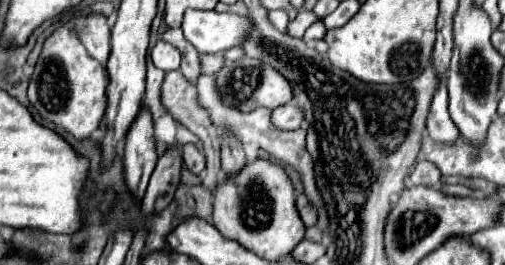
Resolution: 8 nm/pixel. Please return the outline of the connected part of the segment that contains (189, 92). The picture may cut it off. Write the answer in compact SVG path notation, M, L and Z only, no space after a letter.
M179 70L175 72L167 72L165 78L163 78L163 84L161 84L161 104L165 106L165 110L179 122L183 124L185 128L189 128L193 134L197 134L203 142L203 152L207 156L207 168L205 168L205 178L203 178L203 186L211 192L215 192L217 188L217 180L219 180L219 174L221 174L221 158L219 158L219 150L221 150L221 144L219 144L219 136L217 136L217 130L211 126L211 120L207 116L207 112L197 104L197 92L195 92L195 86L191 82L187 82L187 78L183 78L183 74Z

